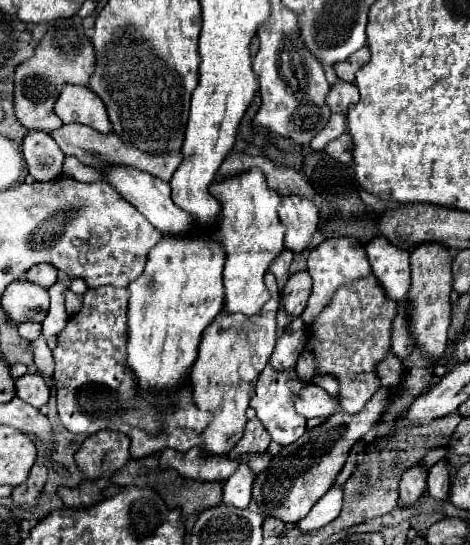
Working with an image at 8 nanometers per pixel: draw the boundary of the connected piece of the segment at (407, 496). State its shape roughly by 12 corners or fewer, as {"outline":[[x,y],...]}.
{"outline":[[423,466],[401,478],[399,504],[415,502],[427,486]]}

